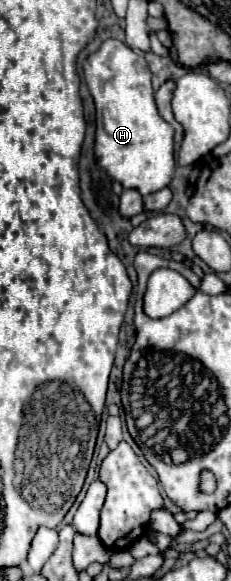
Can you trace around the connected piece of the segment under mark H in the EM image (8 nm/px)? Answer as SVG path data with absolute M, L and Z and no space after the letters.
M106 40L98 52L88 56L84 62L84 78L88 90L96 104L96 160L108 172L110 178L118 180L124 188L134 188L142 196L158 192L166 188L174 174L174 150L172 150L172 128L170 124L158 114L154 102L154 90L150 84L150 70L142 54L136 54L132 48L122 44L120 40Z

